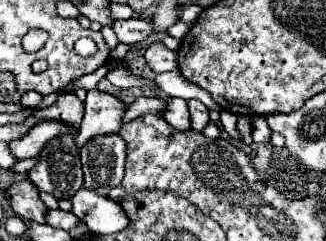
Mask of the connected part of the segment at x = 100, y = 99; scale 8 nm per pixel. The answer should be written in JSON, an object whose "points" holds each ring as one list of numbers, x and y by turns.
{"points":[[99,89,89,91,85,101,85,117,75,135,77,147,83,147,93,137,119,133,123,113,125,113,125,105,117,97,103,93]]}

